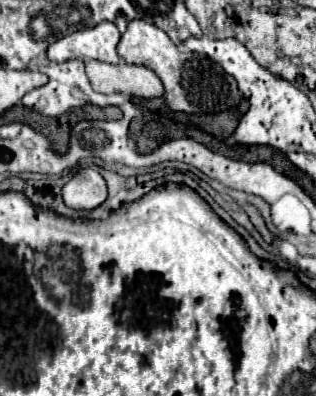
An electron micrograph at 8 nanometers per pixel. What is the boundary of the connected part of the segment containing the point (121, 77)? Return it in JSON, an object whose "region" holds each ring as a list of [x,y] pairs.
{"region":[[[87,61],[85,69],[93,89],[101,95],[123,93],[141,99],[153,99],[165,93],[161,79],[145,65],[127,65],[125,61],[119,61],[117,65]]]}

